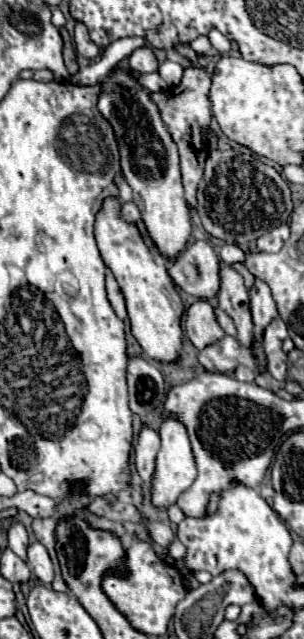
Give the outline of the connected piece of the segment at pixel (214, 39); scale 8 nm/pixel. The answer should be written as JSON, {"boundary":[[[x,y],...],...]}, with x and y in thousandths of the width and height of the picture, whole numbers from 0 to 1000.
{"boundary":[[[707,45],[688,52],[688,64],[727,86],[747,86],[760,80],[760,64],[740,55],[727,55],[720,49],[707,49]]]}

